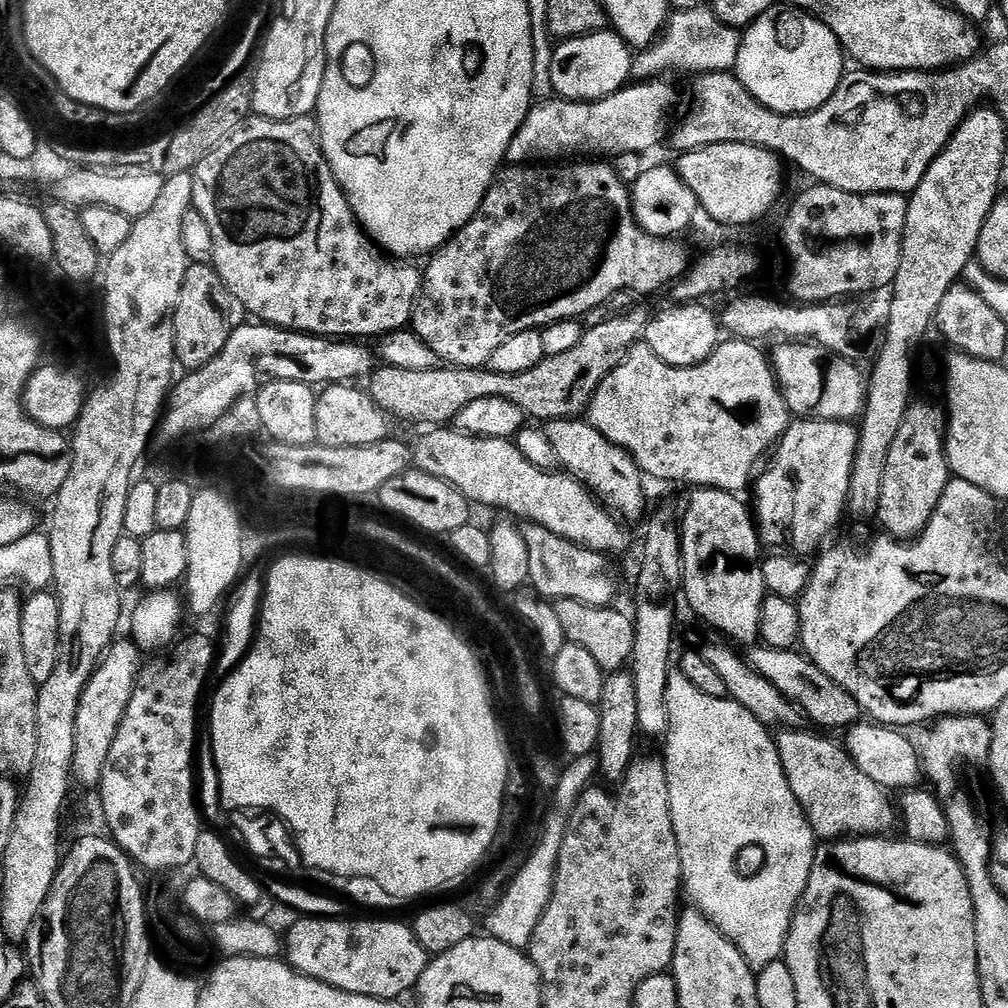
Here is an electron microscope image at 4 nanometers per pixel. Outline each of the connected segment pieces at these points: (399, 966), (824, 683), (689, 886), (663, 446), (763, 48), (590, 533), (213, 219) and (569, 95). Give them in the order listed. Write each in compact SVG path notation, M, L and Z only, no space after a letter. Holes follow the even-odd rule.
M396 920L298 922L287 931L286 960L296 971L343 992L375 1000L399 1001L400 996L419 985L430 963L430 953L418 942L411 927Z
M767 646L757 647L756 650L757 652L750 656L752 667L758 674L762 674L762 678L766 678L766 682L774 685L791 704L795 704L807 719L809 716L814 723L821 724L824 728L841 728L841 730L853 727L861 719L860 703L845 688L838 686L834 678L818 670L816 663L809 660L807 655L796 650Z
M673 670L668 674L666 682L666 710L668 711L668 730L663 741L664 752L662 759L668 775L668 789L670 790L670 814L674 822L674 834L678 842L678 854L682 866L682 888L691 903L705 916L712 925L746 958L746 962L754 970L761 970L771 963L779 961L784 954L784 947L788 941L788 932L792 929L792 918L800 906L800 899L804 896L806 886L810 882L812 867L816 861L818 839L812 832L810 822L806 818L803 806L794 798L794 790L790 790L790 782L786 782L786 774L782 770L780 751L776 749L773 733L746 706L742 706L731 698L710 698L710 694L702 694L686 674Z
M732 338L721 343L716 349L715 354L704 363L696 365L695 368L675 368L666 362L662 362L662 358L658 358L658 354L654 354L654 350L650 350L647 342L641 342L636 347L631 348L628 357L625 358L623 364L619 364L614 371L598 386L598 390L594 394L592 401L588 403L586 413L586 422L590 426L594 426L594 430L598 430L607 440L614 442L618 446L622 446L629 454L636 459L640 471L645 477L656 480L689 480L690 483L696 484L697 489L701 488L717 488L719 492L731 492L733 494L743 493L743 488L747 486L753 479L752 467L760 460L760 455L771 449L773 445L779 441L790 423L790 413L788 404L784 400L784 395L780 392L780 385L776 383L776 374L772 371L772 366L767 355L764 356L759 352L755 343Z
M803 10L787 11L781 16L764 16L743 29L734 75L762 106L778 114L803 116L805 112L818 110L832 97L846 71L846 53L840 46L839 38L821 20Z
M436 426L425 432L428 433L414 444L415 467L454 485L473 505L509 508L514 515L521 516L521 521L542 526L592 552L613 554L627 550L625 525L603 507L575 476L559 471L543 472L517 450L511 439L469 436L452 426Z
M303 116L297 120L262 120L253 119L244 125L238 132L233 132L228 139L222 141L217 148L202 162L198 162L196 171L192 173L194 182L194 194L192 195L192 207L206 218L210 225L210 231L214 234L214 258L212 264L222 282L225 283L226 290L232 296L237 305L240 304L249 312L249 317L257 321L270 324L274 328L285 328L288 332L306 332L309 336L322 336L325 338L364 338L360 336L373 336L379 338L387 336L389 332L398 332L407 329L412 323L412 311L416 309L416 300L420 297L420 282L422 272L419 267L411 268L411 263L399 268L396 264L390 264L384 260L385 255L376 246L364 248L365 233L356 221L356 215L352 213L352 208L348 205L348 199L344 197L344 192L340 184L334 178L330 166L324 157L324 151L320 148L320 137L315 119ZM324 215L332 216L332 228L324 228ZM276 236L276 256L270 249L264 248Z
M614 30L591 32L588 36L576 36L573 40L557 43L552 53L552 69L550 70L552 91L561 100L587 101L589 99L588 80L612 80L615 76L631 77L633 59L633 49L629 48L628 43Z

